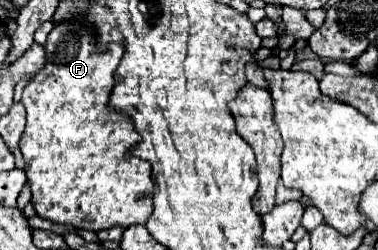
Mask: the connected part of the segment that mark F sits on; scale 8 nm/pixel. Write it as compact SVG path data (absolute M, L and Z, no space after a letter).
M72 19L54 23L46 43L46 63L24 87L22 103L28 111L26 129L20 139L20 151L26 161L26 177L32 187L32 201L36 213L42 219L50 219L60 225L72 225L76 229L102 231L114 225L130 227L146 223L152 213L152 167L146 161L130 155L128 151L140 143L132 119L126 113L112 111L108 99L114 87L114 71L124 55L122 43L110 43L104 53L100 53L96 35L88 23Z

